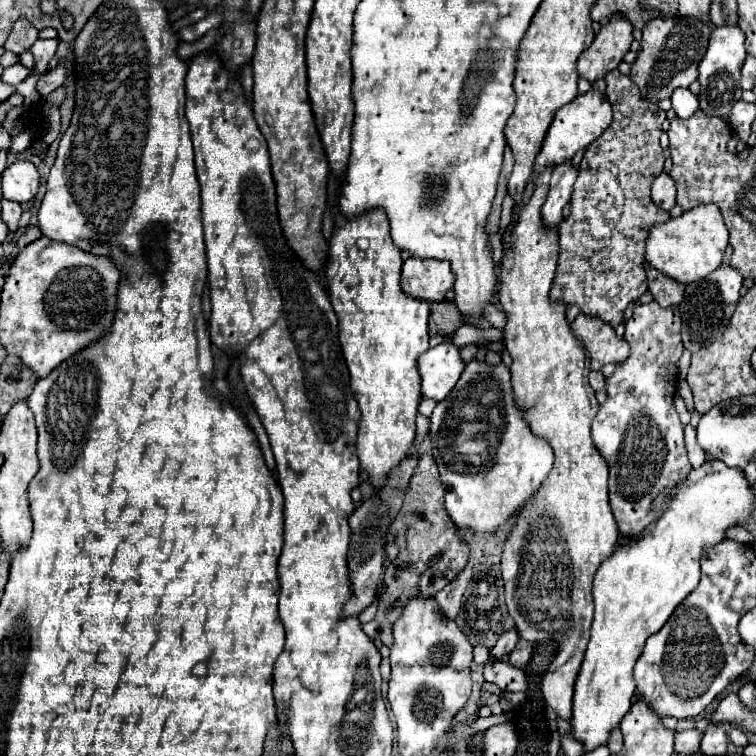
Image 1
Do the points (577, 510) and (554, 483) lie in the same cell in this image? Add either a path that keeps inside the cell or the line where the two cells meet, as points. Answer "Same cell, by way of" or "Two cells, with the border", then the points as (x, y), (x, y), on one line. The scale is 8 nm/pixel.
Same cell, by way of (564, 498)

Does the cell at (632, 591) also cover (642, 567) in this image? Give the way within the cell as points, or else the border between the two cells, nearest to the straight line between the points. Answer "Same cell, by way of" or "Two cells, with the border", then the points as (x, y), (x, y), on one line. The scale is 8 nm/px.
Same cell, by way of (638, 579)

